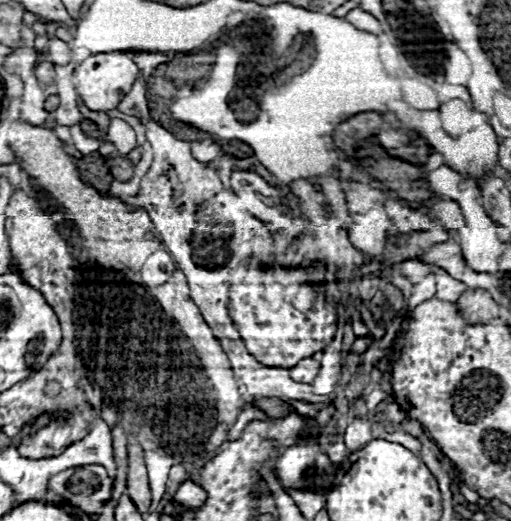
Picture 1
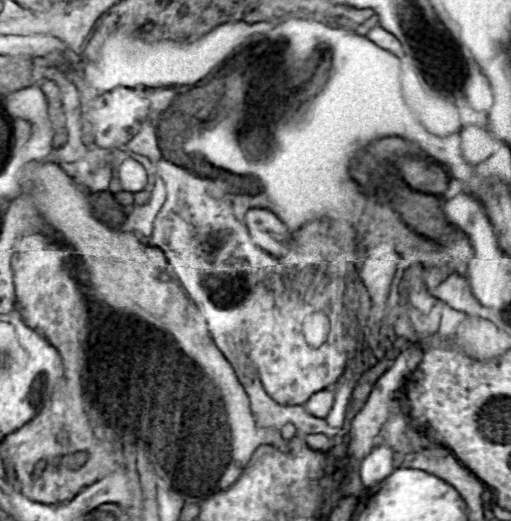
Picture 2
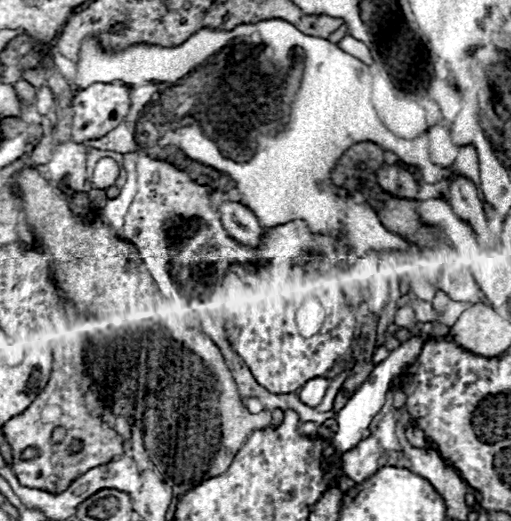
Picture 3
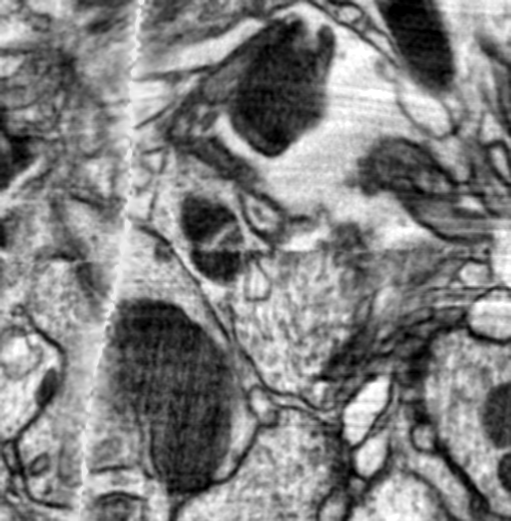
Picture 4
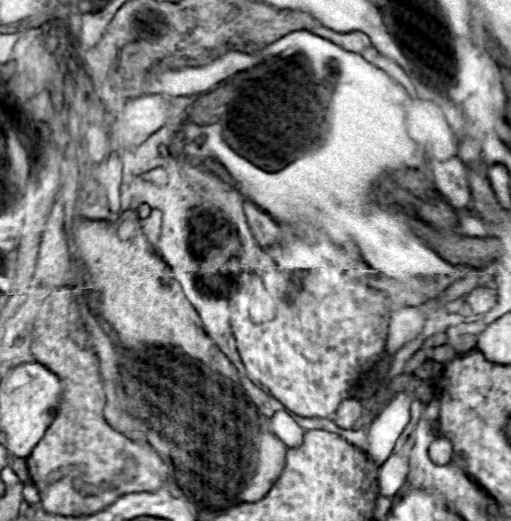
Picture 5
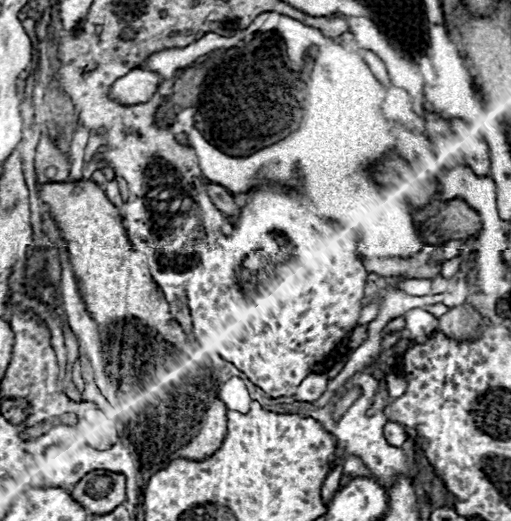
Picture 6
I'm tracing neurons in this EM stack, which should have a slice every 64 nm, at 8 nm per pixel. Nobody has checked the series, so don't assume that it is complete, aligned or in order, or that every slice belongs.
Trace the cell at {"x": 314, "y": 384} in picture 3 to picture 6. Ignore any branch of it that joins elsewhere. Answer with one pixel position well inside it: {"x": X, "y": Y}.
{"x": 313, "y": 388}

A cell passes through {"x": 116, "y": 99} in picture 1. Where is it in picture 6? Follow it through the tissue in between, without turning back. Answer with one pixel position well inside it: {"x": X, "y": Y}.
{"x": 139, "y": 86}

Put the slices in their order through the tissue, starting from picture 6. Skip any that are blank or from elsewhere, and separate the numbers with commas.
6, 5, 4, 3, 2, 1

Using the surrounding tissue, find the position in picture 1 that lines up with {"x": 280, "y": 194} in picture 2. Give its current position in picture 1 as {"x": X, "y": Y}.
{"x": 269, "y": 160}

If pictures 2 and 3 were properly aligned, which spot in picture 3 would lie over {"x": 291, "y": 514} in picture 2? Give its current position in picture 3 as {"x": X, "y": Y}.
{"x": 279, "y": 501}

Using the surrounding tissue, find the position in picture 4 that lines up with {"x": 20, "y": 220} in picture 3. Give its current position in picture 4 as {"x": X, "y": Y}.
{"x": 49, "y": 229}

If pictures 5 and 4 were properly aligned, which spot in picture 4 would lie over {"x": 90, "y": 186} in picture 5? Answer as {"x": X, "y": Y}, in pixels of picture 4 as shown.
{"x": 79, "y": 173}

